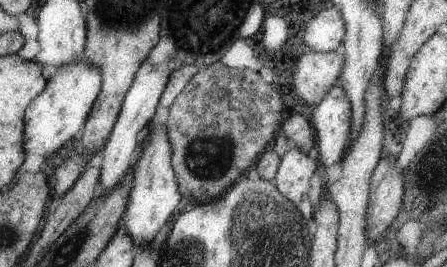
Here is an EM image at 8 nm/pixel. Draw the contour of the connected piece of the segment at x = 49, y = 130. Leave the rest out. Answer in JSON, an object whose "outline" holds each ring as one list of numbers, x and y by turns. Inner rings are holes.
{"outline":[[83,61,59,67,51,82,25,112,25,142,26,153,41,154,49,158,55,154,65,142,73,140,75,134,86,124,89,110,94,106,102,88,102,73,97,67,88,65]]}

